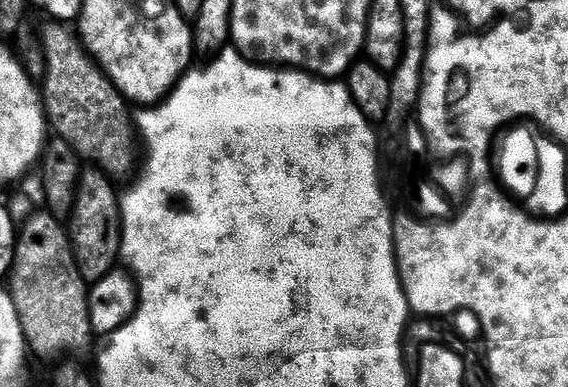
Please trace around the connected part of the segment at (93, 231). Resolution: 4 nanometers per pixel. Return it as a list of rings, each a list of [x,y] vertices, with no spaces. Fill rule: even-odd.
[[[98,169],[84,170],[79,176],[79,187],[75,190],[75,210],[69,216],[69,234],[77,269],[89,285],[100,282],[117,267],[123,250],[121,195],[115,192],[111,183],[114,182]]]

